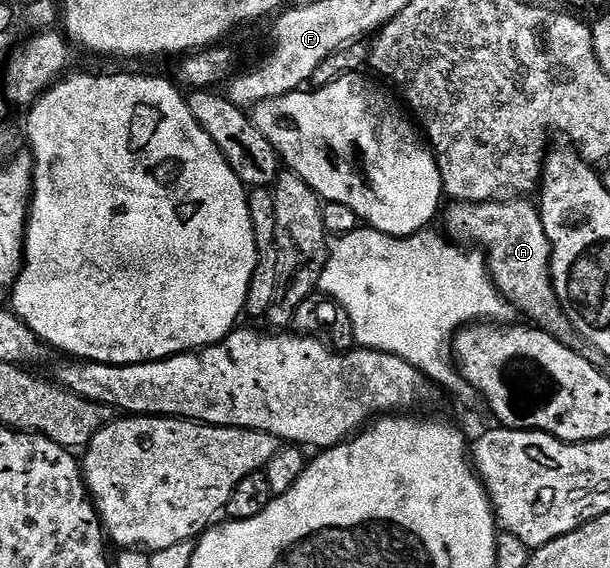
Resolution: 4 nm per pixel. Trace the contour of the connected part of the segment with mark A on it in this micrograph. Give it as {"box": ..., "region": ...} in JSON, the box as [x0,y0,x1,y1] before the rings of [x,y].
{"box":[445,200,583,350],"region":[[[532,200],[458,201],[450,204],[449,214],[445,217],[445,225],[450,233],[448,236],[461,243],[478,241],[481,244],[478,245],[480,252],[487,258],[489,272],[501,296],[512,302],[520,312],[522,309],[527,316],[534,317],[529,319],[553,336],[561,338],[564,345],[580,350],[583,345],[581,336],[566,317],[553,289],[553,248],[543,231],[540,208],[529,201]]]}

